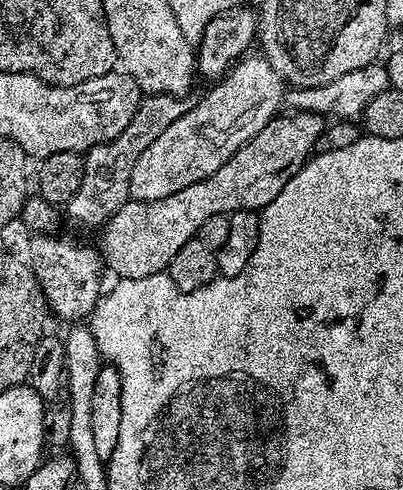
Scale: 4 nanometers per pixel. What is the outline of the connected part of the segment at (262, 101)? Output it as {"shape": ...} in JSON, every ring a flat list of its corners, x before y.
{"shape":[[264,57,247,58,233,65,217,81,221,82,197,106,189,105,184,114,178,116,178,120,174,120,174,124,170,124,170,128,166,128,166,132,162,132,162,136,158,136,158,140,154,140,150,148,146,148,146,152,142,152,142,156,138,156,130,172,130,188,128,189,129,195,135,201,162,200,168,196,174,196,174,192,182,192,182,188,190,188,190,184,198,184,198,180,206,180,206,176,214,176,214,172,218,172,218,168,222,168,222,164,226,164,230,156,238,152,238,148,246,145,261,128,277,117,279,110,276,109,284,98,285,83,280,81,274,68,270,68,270,64]]}

